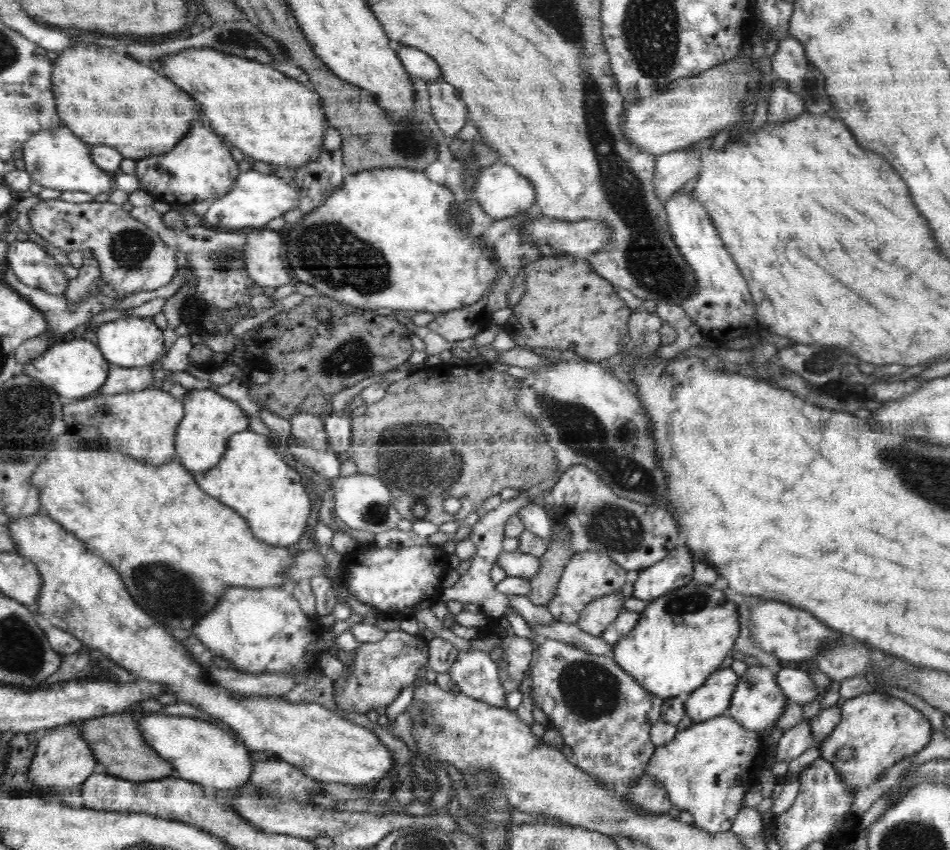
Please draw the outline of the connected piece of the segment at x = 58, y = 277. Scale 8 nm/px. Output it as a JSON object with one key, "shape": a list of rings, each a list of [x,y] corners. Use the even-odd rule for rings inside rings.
{"shape":[[[34,241],[9,244],[7,260],[18,280],[54,296],[64,296],[68,282],[60,263]]]}

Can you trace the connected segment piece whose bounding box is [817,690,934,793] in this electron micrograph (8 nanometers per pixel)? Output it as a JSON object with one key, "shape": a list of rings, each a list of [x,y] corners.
{"shape":[[[874,690],[847,699],[841,707],[840,722],[817,747],[820,756],[838,771],[841,782],[857,793],[878,781],[899,760],[920,752],[933,732],[932,724],[918,709]]]}

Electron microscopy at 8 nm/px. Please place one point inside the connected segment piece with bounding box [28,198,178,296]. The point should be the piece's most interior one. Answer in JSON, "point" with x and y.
{"point":[133,258]}

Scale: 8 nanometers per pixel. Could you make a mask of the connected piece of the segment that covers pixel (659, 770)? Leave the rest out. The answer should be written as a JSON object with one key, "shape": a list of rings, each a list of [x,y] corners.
{"shape":[[[729,714],[692,723],[688,728],[678,731],[668,744],[655,747],[644,772],[652,775],[656,783],[670,795],[673,806],[692,814],[696,827],[712,834],[728,832],[736,815],[742,810],[744,795],[752,788],[756,772],[766,761],[766,749],[759,746],[758,736],[759,733],[748,730]]]}

